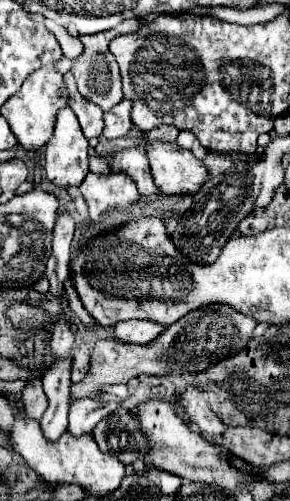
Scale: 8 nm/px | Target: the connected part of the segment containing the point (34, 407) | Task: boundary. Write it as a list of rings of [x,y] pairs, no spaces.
[[[40,375],[32,377],[30,381],[26,381],[26,389],[22,393],[22,401],[24,401],[26,415],[38,421],[42,417],[42,413],[46,411],[46,407],[48,407],[48,399],[46,399],[46,395],[42,391]]]

